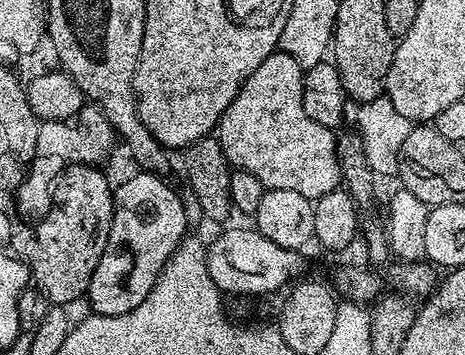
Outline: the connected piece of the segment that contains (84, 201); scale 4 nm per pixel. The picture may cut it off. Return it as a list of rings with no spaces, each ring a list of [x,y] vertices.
[[[71,164],[55,177],[49,193],[52,202],[45,214],[53,214],[53,218],[49,219],[59,224],[49,224],[51,228],[41,232],[41,242],[45,244],[37,244],[26,261],[34,287],[39,287],[44,297],[55,296],[51,303],[55,306],[71,306],[79,295],[82,297],[86,293],[93,270],[97,270],[97,262],[101,262],[101,254],[105,254],[107,249],[115,197],[113,184],[98,170],[94,164]]]

